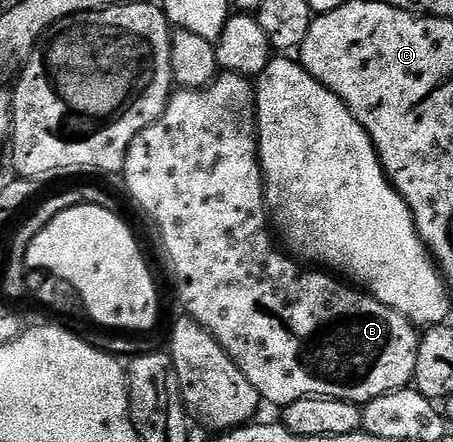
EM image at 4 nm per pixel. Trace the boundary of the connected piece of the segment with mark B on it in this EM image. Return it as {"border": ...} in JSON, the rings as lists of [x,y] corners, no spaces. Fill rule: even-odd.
{"border":[[[223,72],[204,89],[179,88],[171,96],[159,121],[149,125],[128,147],[125,177],[126,189],[134,196],[135,203],[158,224],[158,229],[162,232],[162,245],[174,264],[174,277],[178,280],[178,301],[186,308],[183,309],[185,316],[203,325],[218,340],[226,354],[234,360],[236,367],[244,371],[248,383],[256,387],[267,406],[285,407],[296,403],[296,399],[305,397],[335,397],[361,407],[380,395],[407,388],[413,382],[420,340],[416,326],[404,315],[392,311],[392,307],[384,307],[384,303],[380,303],[369,293],[329,272],[314,271],[318,273],[312,274],[310,281],[302,277],[301,271],[297,269],[299,266],[276,244],[266,204],[266,180],[262,177],[262,163],[258,160],[258,107],[256,89],[251,78],[241,77],[238,73]]]}

